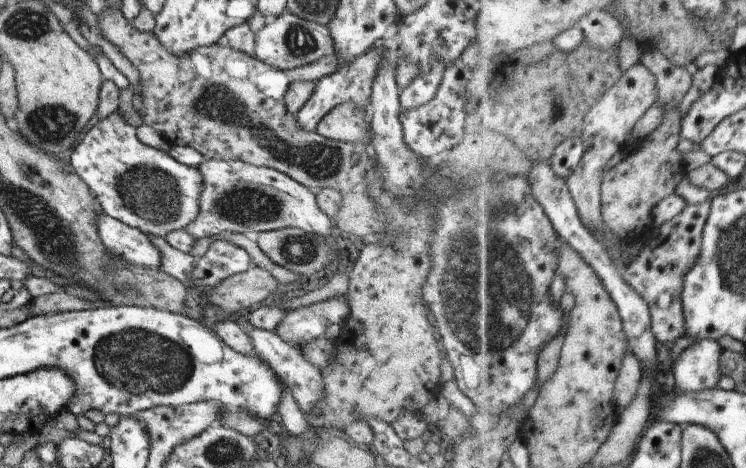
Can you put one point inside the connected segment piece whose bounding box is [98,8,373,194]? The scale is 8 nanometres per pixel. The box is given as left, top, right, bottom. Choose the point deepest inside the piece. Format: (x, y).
(227, 105)

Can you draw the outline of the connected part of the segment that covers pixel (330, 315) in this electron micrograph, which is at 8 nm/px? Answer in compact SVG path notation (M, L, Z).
M334 296L305 308L288 310L280 324L274 325L274 336L293 345L300 340L312 341L323 337L330 324L343 325L350 317L350 298Z

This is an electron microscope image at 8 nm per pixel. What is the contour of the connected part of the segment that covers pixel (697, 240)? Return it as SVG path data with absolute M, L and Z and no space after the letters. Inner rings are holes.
M712 201L689 205L677 218L661 227L660 235L643 250L625 271L626 280L644 296L653 315L653 330L658 341L676 343L687 335L688 316L684 304L687 276L703 256L704 238L711 219Z

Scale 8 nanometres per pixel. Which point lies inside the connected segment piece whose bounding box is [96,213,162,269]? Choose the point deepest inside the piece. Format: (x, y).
(128, 244)

